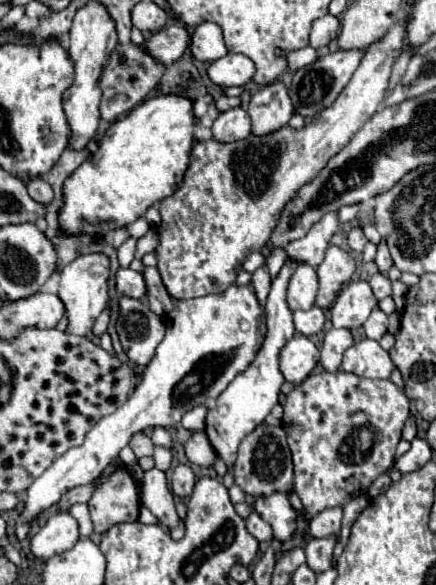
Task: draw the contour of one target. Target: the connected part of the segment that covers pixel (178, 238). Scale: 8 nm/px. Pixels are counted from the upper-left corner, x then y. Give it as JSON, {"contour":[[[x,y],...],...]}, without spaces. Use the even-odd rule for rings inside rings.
{"contour":[[[407,17],[365,51],[357,71],[337,101],[315,115],[319,119],[309,121],[303,129],[295,131],[283,127],[265,137],[249,135],[235,143],[211,139],[193,145],[183,185],[159,203],[161,227],[155,255],[159,259],[157,267],[163,285],[173,299],[225,291],[225,287],[235,283],[245,257],[267,245],[285,203],[295,197],[299,187],[313,181],[327,161],[337,155],[379,109],[387,93],[391,67],[403,51],[405,23]]]}

